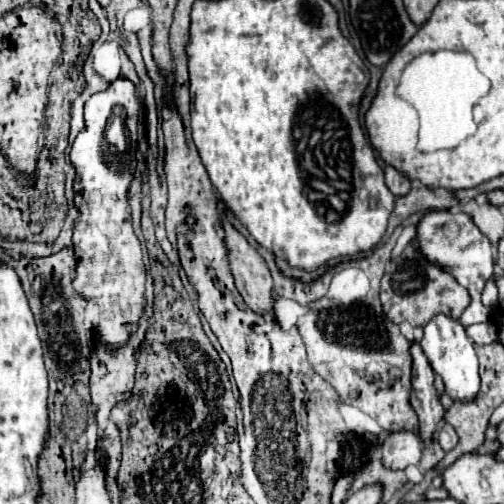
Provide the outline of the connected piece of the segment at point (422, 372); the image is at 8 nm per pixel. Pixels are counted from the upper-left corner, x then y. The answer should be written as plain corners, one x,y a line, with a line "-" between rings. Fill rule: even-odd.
411,341
411,357
413,357
413,369
411,369
411,381
413,381
413,391
411,391
411,405
419,415
421,427
419,427
419,437
421,441
431,441
435,427
445,415
445,409
439,401
439,395
433,385
433,369
429,365
429,359
425,357
421,345
417,341

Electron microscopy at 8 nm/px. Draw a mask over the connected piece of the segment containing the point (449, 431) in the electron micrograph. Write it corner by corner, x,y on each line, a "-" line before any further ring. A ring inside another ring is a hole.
445,423
437,441
443,447
443,451
451,451
457,445
457,433
455,433
455,429
449,423

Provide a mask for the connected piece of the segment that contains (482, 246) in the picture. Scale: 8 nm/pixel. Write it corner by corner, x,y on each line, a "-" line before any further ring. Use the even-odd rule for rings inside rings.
431,211
417,225
417,243
421,253
435,265
449,271
471,295
471,303
461,315
461,325
469,327
473,323
483,323
489,319
491,309
481,303
481,291
485,281
493,275
493,247
491,241
477,229
471,217
463,211

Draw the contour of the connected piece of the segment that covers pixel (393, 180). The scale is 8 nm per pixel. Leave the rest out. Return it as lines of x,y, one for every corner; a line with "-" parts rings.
391,165
385,167
385,183
395,195
405,195
411,189
411,181

